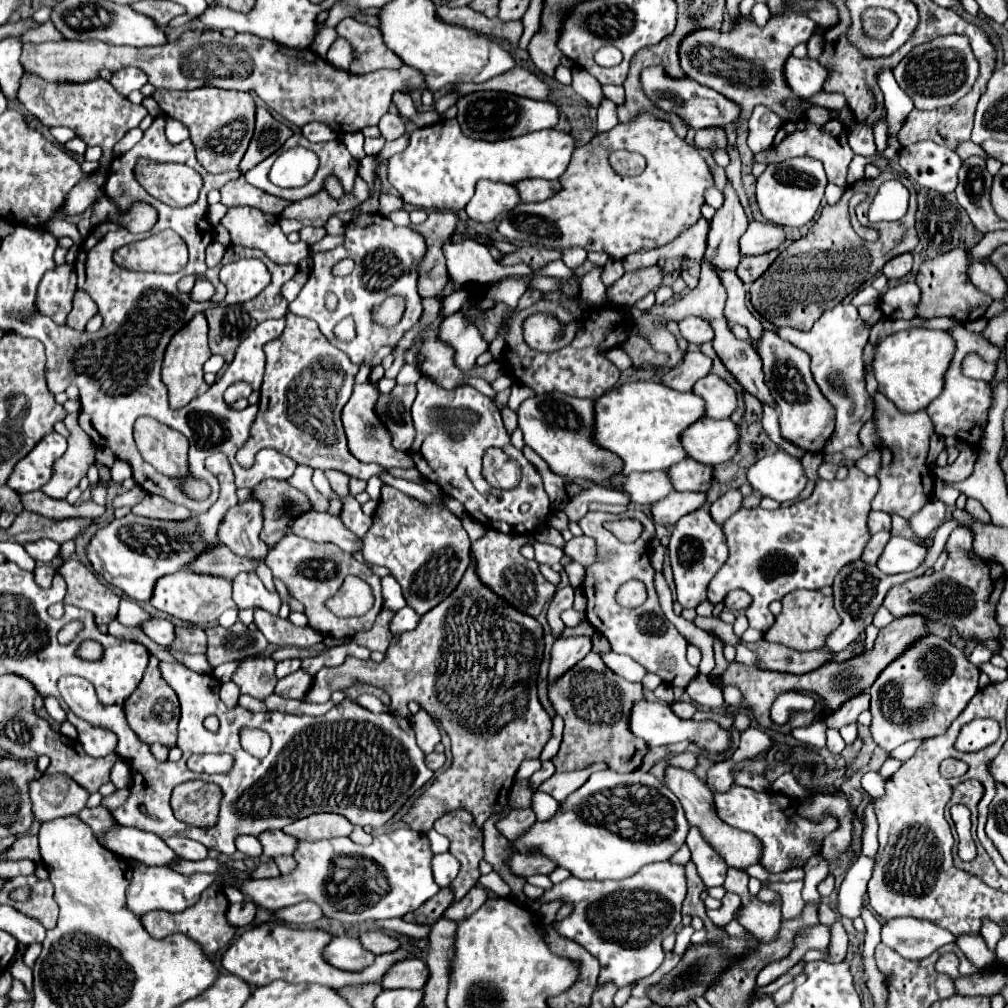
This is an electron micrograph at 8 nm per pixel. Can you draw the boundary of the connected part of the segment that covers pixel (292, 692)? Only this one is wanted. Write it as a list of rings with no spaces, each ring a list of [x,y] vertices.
[[[300,669],[284,679],[278,679],[274,693],[288,699],[300,699],[306,693],[306,689],[310,689],[310,685],[312,685],[312,675]]]

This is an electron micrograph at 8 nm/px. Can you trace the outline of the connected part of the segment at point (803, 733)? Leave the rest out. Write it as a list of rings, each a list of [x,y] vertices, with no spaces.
[[[816,715],[814,721],[808,727],[796,727],[790,731],[790,735],[796,741],[802,741],[806,745],[814,745],[814,747],[824,747],[826,745],[826,719]]]

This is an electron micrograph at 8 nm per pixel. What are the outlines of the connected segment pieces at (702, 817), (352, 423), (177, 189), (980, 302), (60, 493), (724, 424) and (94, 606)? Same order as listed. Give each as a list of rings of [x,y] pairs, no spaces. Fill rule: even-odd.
[[[668,767],[666,769],[666,787],[674,791],[674,795],[680,799],[684,811],[686,811],[686,819],[690,821],[690,825],[698,827],[698,831],[702,833],[704,841],[714,847],[718,851],[718,855],[736,869],[746,869],[750,865],[760,863],[760,853],[762,853],[762,845],[760,841],[746,831],[740,829],[732,829],[730,825],[724,825],[724,821],[720,821],[720,817],[716,817],[716,807],[714,807],[714,795],[708,789],[708,785],[704,781],[700,781],[692,771],[684,771],[678,767]]]
[[[370,383],[354,385],[354,393],[342,411],[342,423],[344,423],[344,431],[348,435],[350,453],[360,461],[374,461],[374,463],[384,465],[386,469],[392,469],[392,467],[410,469],[410,467],[414,467],[414,461],[408,453],[396,451],[392,447],[392,437],[390,437],[386,425],[376,415],[376,401],[378,401],[378,393]]]
[[[140,159],[136,165],[138,183],[158,201],[170,207],[188,207],[198,201],[204,185],[202,175],[178,163],[152,163]]]
[[[952,249],[950,253],[944,253],[942,257],[936,257],[936,259],[922,263],[918,277],[916,277],[916,285],[922,291],[918,315],[926,317],[926,319],[930,319],[930,317],[954,317],[954,319],[966,323],[966,321],[974,321],[974,319],[982,317],[984,311],[988,309],[988,305],[992,303],[992,299],[988,299],[984,291],[976,289],[970,283],[968,257],[966,257],[964,249]]]
[[[68,413],[64,425],[70,431],[68,449],[56,461],[54,477],[42,487],[42,491],[54,499],[66,499],[68,491],[74,489],[80,483],[80,479],[86,475],[88,465],[94,463],[94,453],[96,453],[94,441],[78,425],[78,413]]]
[[[702,417],[694,425],[690,425],[682,435],[682,445],[694,461],[706,463],[706,465],[718,465],[728,459],[732,459],[738,451],[738,427],[730,419],[710,419]],[[712,459],[724,459],[724,461],[712,461]]]
[[[70,559],[62,563],[58,571],[68,583],[64,603],[92,611],[98,625],[108,625],[116,617],[120,599],[82,561]]]

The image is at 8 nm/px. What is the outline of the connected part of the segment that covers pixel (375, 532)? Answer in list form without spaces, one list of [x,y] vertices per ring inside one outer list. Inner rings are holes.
[[[384,485],[380,505],[374,513],[374,525],[364,535],[364,559],[384,565],[400,581],[406,603],[424,615],[448,597],[470,565],[470,539],[460,519],[448,509],[426,507],[418,499]]]

